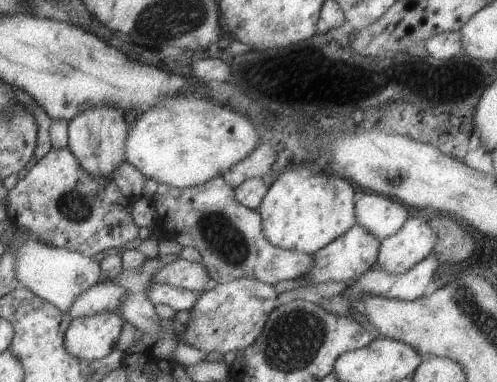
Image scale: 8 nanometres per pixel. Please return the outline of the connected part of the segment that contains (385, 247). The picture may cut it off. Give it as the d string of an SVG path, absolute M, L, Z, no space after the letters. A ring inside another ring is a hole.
M409 216L400 230L381 240L377 262L388 274L406 274L434 250L438 236L428 220Z

